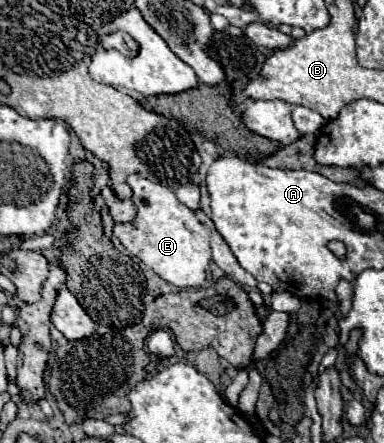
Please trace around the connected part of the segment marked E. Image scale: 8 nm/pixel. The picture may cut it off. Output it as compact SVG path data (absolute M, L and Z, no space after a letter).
M130 175L128 185L132 189L132 203L136 205L136 219L132 223L116 223L112 227L114 237L170 285L178 289L200 287L210 263L210 231L168 187L140 175Z

